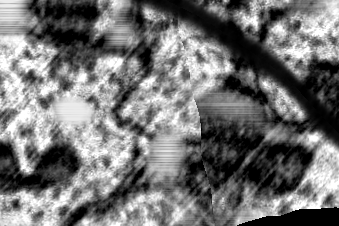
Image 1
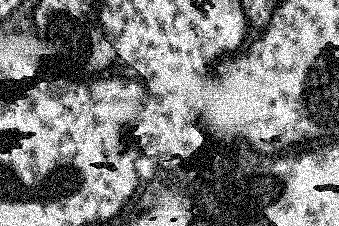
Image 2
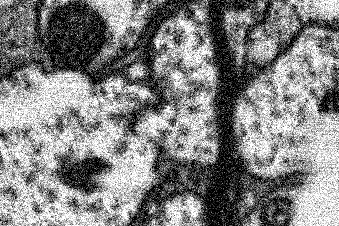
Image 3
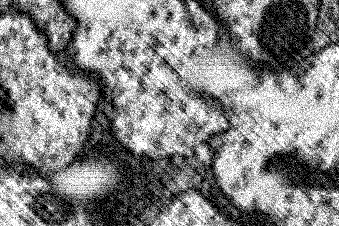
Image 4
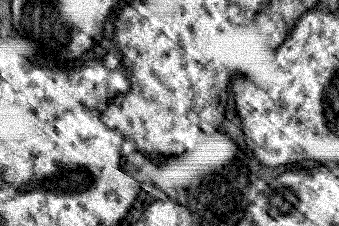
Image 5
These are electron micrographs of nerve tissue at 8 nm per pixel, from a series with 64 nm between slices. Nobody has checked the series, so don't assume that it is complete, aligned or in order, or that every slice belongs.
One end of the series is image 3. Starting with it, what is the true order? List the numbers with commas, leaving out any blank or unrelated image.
3, 5, 4, 2, 1

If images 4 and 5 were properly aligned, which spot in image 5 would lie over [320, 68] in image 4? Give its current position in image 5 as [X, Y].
[7, 60]

